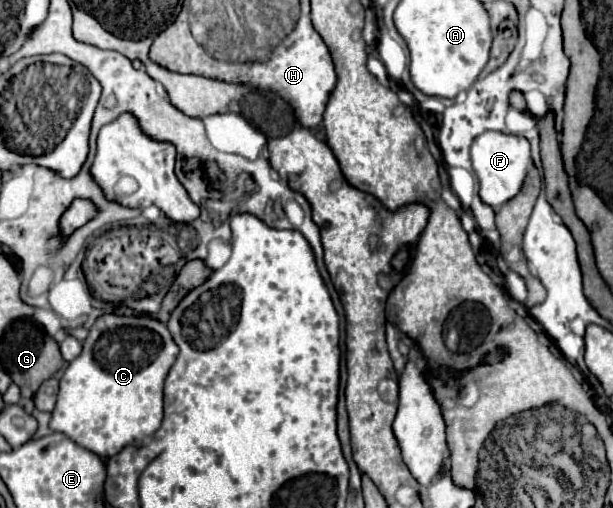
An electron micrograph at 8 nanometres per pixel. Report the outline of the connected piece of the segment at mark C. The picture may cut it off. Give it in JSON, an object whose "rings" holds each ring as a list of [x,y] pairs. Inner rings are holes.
{"rings":[[[102,315],[92,325],[82,353],[68,363],[62,379],[58,401],[52,411],[50,429],[68,435],[80,447],[96,453],[98,457],[112,457],[122,445],[142,445],[144,437],[150,437],[162,423],[162,387],[164,379],[178,357],[178,347],[172,341],[170,331],[160,321],[138,315]]]}

